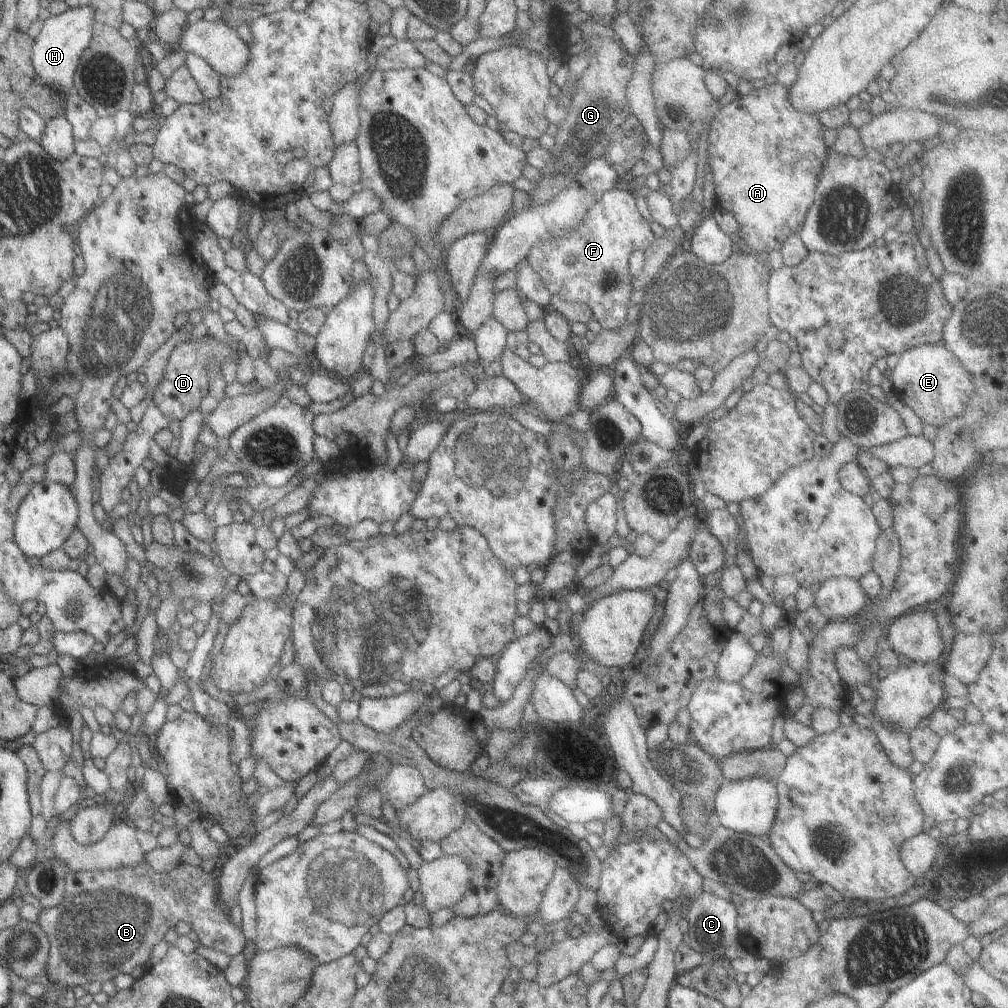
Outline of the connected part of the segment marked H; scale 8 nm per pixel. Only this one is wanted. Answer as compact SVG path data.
M87 5L68 7L61 14L50 15L42 22L29 54L32 70L41 86L46 85L61 95L71 88L75 67L92 35L93 13L93 9Z

